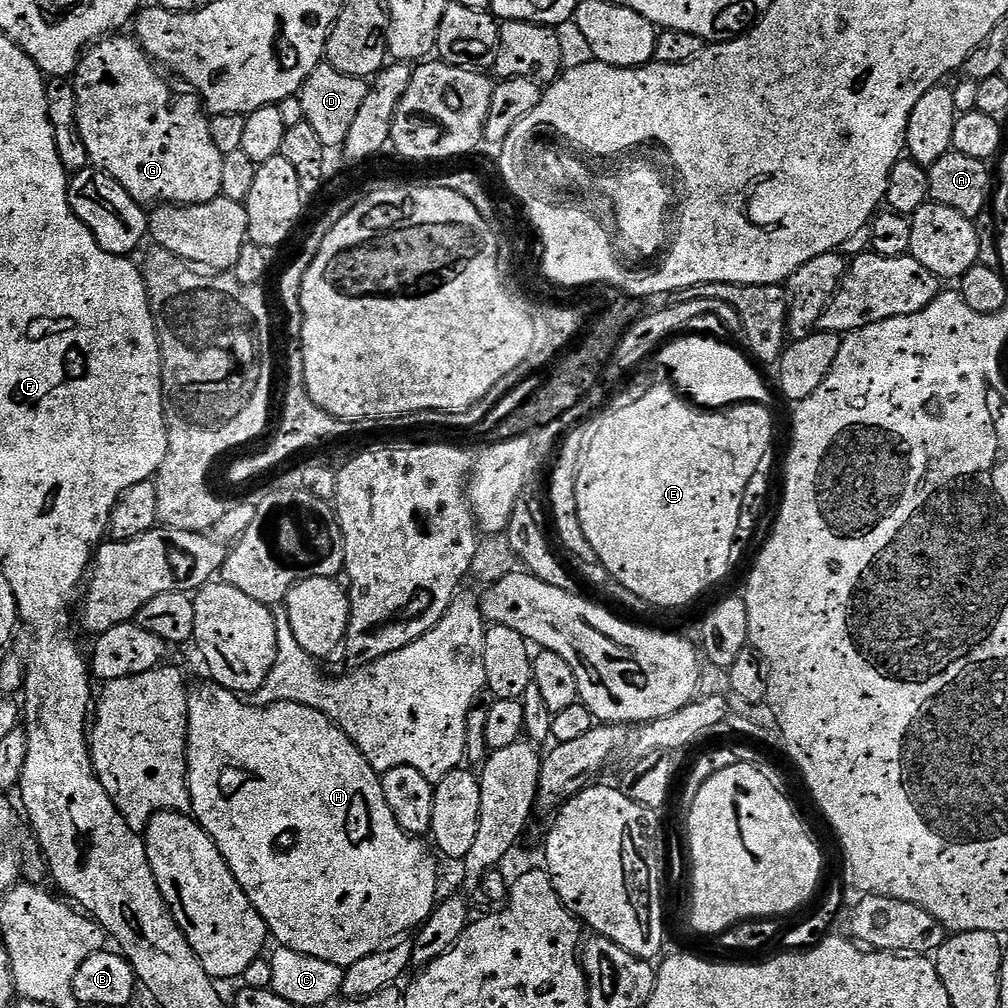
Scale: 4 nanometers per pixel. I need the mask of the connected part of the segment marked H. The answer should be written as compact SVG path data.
M215 682L207 683L201 688L193 687L188 693L186 755L188 793L192 803L190 812L196 823L202 826L202 830L206 830L206 834L210 834L218 846L238 886L242 886L246 898L250 898L254 910L262 914L271 939L277 940L275 943L281 948L289 948L310 958L322 958L322 962L330 962L347 970L354 962L366 958L366 954L374 954L385 944L407 937L413 930L419 929L438 903L436 887L440 884L440 876L436 873L437 857L427 843L423 844L423 839L409 836L402 830L402 826L398 826L398 818L394 818L394 810L390 810L390 802L386 802L386 794L382 790L381 773L376 772L370 762L366 762L362 750L358 750L358 746L354 746L348 735L326 714L310 706L302 706L298 702L278 702L263 706L255 702L243 704L240 701L243 699L229 688L223 688Z

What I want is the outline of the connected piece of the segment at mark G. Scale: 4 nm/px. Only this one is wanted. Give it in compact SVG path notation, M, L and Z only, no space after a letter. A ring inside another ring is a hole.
M116 34L111 38L101 39L93 43L81 55L79 64L76 65L74 83L76 86L76 125L80 131L82 142L88 151L88 159L100 171L110 174L110 178L117 180L139 204L145 206L156 206L165 204L205 204L211 200L221 199L222 196L222 162L224 154L220 153L210 136L209 117L202 111L202 101L199 96L191 91L171 92L168 84L155 72L153 61L145 55L144 49L136 43L135 39L124 37L124 34Z

